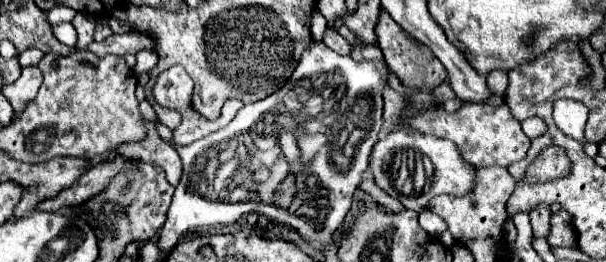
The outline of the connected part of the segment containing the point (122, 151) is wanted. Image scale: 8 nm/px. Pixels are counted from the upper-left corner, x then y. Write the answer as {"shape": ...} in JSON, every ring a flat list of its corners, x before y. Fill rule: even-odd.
{"shape":[[148,120,144,122,146,122,146,136,142,140,124,142,122,146,118,146,118,154,124,158,136,158,136,160,162,166,166,172,166,180,170,180,172,186,178,186,182,176,182,160,178,152,158,136,152,122]]}

